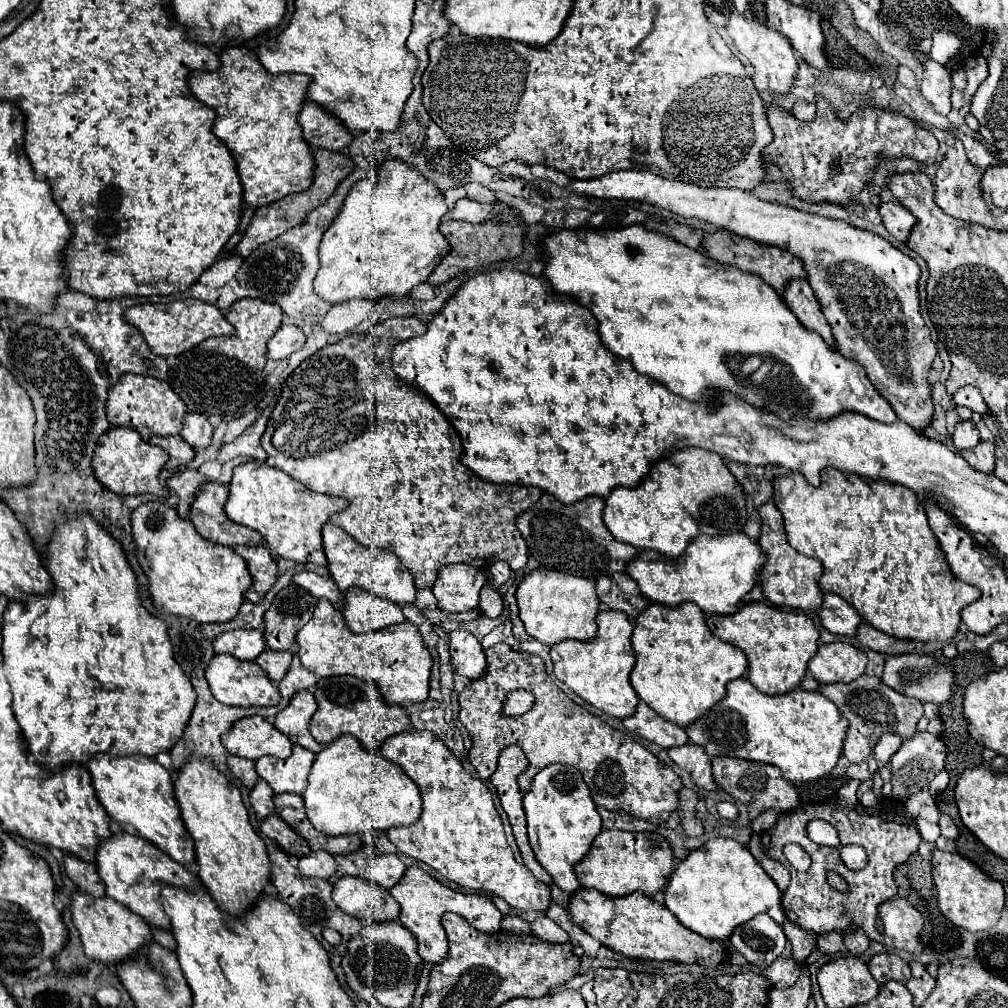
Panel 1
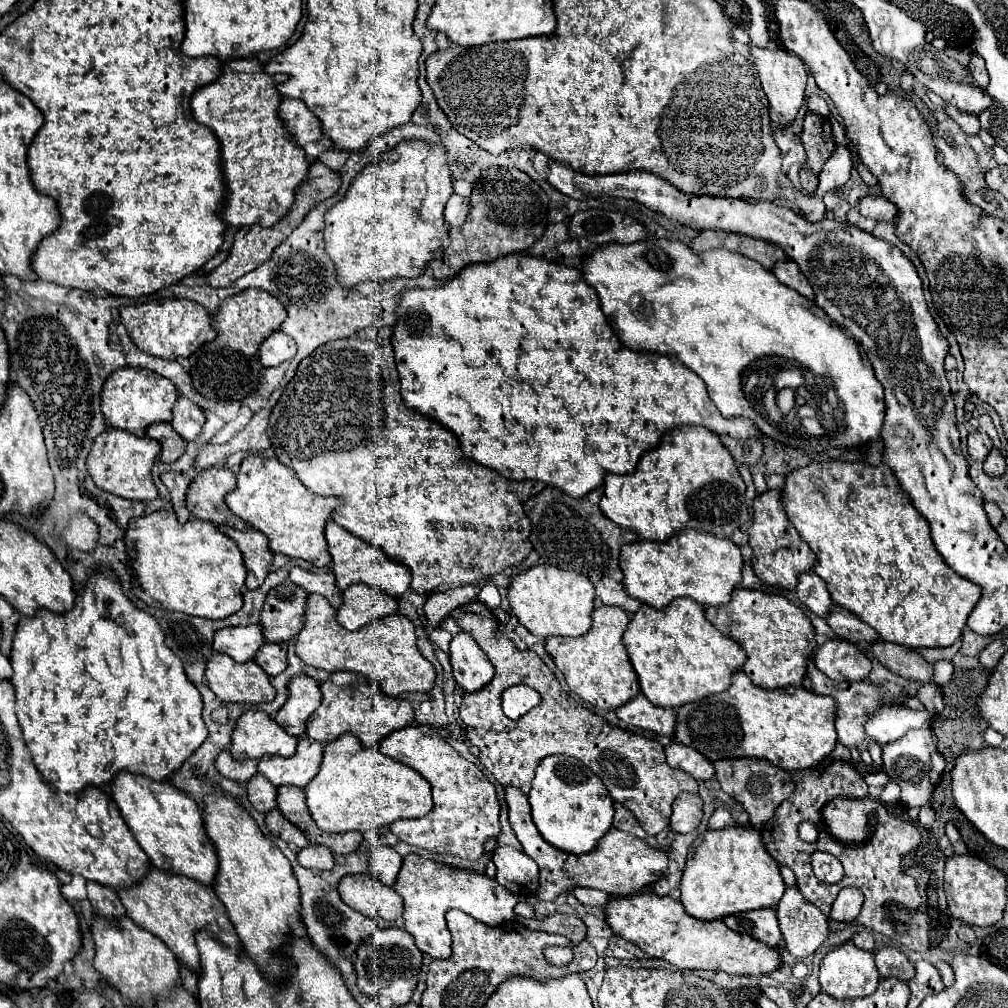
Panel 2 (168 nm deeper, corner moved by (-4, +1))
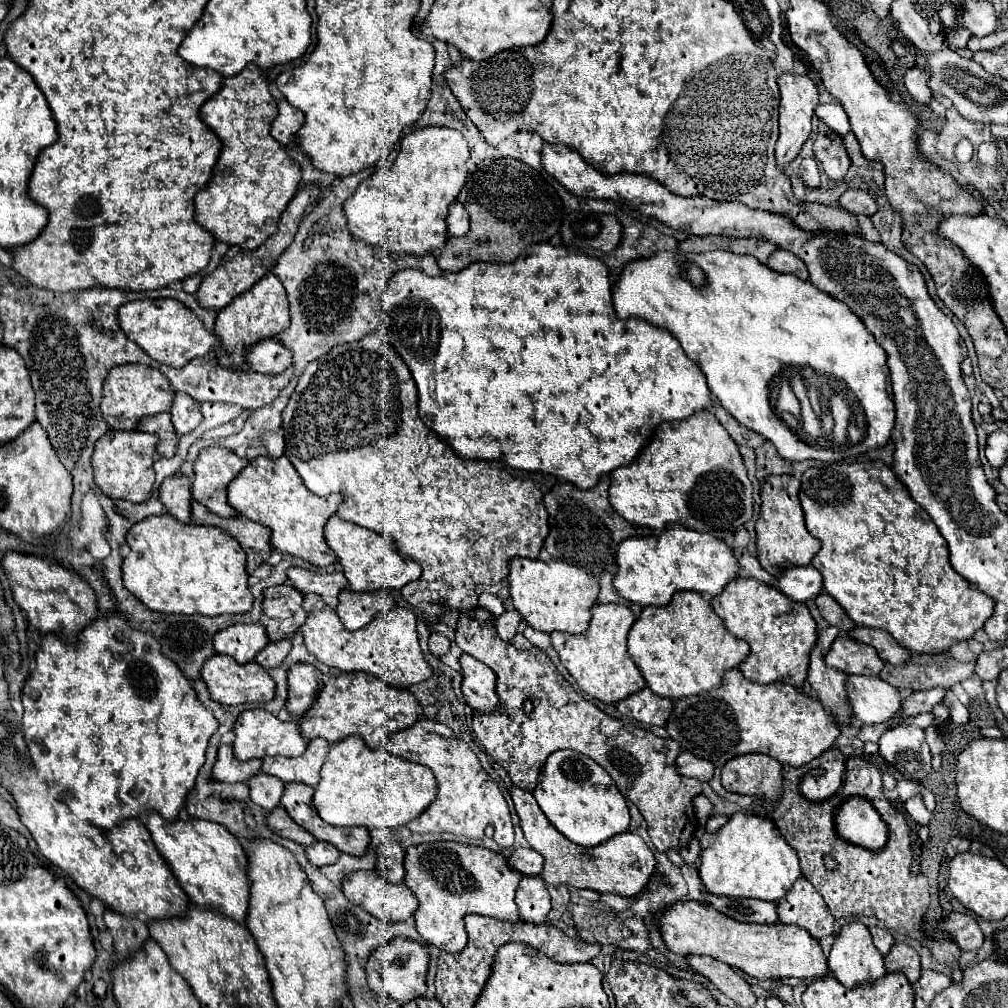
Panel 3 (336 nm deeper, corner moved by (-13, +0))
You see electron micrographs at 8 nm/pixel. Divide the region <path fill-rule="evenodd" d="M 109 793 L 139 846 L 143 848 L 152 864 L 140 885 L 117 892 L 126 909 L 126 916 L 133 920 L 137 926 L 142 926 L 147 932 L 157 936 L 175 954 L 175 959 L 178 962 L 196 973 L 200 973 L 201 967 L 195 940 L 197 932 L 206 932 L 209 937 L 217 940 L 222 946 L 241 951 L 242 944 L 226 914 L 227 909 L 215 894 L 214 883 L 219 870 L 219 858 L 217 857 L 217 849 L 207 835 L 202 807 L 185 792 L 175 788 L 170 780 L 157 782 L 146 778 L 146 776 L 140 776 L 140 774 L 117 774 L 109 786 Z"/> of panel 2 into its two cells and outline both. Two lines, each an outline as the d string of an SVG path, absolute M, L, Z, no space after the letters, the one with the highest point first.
M130 773L117 774L109 793L154 868L214 887L219 870L217 849L207 835L202 807L193 798L175 788L170 780L157 782Z
M151 865L140 885L117 893L126 909L126 916L137 926L142 926L147 932L163 941L175 954L175 959L193 972L200 973L201 967L195 940L197 932L206 932L219 944L232 950L242 949L237 931L226 914L225 905L217 898L214 887L204 886L193 879L174 876L170 871L164 872Z

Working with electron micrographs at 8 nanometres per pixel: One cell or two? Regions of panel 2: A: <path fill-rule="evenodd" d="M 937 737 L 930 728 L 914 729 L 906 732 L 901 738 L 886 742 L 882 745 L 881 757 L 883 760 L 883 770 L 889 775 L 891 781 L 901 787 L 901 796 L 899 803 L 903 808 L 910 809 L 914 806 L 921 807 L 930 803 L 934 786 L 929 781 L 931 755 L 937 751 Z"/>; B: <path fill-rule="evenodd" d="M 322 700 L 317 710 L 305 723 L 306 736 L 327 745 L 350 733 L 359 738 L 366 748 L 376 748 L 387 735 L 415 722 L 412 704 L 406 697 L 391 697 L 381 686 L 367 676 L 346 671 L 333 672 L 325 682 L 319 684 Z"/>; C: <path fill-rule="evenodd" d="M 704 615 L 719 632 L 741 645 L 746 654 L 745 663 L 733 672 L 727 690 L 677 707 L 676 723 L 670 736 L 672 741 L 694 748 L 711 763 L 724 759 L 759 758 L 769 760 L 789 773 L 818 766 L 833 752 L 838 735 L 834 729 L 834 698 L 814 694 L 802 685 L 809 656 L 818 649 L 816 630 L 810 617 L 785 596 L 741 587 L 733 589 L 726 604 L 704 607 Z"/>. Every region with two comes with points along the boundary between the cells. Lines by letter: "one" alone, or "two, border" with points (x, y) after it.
A: one
B: one
C: two, border (739, 669), (754, 683), (763, 687), (802, 685)

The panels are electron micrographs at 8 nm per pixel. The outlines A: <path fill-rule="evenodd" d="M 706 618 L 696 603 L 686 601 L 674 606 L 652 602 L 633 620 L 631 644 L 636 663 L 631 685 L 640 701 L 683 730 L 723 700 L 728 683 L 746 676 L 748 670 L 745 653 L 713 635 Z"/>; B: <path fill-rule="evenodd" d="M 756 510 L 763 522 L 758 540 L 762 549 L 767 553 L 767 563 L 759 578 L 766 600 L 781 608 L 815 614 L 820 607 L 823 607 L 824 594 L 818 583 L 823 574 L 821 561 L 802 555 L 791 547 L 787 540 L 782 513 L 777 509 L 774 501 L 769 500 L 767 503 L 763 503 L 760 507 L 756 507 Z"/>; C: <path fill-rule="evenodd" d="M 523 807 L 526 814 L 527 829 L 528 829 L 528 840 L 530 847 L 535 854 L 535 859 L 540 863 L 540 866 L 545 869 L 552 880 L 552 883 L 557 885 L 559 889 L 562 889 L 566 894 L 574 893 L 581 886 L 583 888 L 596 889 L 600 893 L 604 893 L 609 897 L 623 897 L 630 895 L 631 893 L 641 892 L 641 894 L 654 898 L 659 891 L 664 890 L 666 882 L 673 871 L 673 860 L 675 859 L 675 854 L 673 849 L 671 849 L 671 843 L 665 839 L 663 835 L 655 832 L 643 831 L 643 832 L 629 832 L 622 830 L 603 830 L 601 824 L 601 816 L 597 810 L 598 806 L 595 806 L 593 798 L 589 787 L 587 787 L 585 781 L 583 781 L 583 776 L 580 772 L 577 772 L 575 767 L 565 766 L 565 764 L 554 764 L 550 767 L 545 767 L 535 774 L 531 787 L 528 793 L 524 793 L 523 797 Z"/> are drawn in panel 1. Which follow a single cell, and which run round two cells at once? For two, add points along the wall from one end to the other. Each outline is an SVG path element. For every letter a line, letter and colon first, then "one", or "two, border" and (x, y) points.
A: one
B: one
C: two, border (602, 829), (592, 840), (584, 857), (573, 869), (576, 879), (582, 885)

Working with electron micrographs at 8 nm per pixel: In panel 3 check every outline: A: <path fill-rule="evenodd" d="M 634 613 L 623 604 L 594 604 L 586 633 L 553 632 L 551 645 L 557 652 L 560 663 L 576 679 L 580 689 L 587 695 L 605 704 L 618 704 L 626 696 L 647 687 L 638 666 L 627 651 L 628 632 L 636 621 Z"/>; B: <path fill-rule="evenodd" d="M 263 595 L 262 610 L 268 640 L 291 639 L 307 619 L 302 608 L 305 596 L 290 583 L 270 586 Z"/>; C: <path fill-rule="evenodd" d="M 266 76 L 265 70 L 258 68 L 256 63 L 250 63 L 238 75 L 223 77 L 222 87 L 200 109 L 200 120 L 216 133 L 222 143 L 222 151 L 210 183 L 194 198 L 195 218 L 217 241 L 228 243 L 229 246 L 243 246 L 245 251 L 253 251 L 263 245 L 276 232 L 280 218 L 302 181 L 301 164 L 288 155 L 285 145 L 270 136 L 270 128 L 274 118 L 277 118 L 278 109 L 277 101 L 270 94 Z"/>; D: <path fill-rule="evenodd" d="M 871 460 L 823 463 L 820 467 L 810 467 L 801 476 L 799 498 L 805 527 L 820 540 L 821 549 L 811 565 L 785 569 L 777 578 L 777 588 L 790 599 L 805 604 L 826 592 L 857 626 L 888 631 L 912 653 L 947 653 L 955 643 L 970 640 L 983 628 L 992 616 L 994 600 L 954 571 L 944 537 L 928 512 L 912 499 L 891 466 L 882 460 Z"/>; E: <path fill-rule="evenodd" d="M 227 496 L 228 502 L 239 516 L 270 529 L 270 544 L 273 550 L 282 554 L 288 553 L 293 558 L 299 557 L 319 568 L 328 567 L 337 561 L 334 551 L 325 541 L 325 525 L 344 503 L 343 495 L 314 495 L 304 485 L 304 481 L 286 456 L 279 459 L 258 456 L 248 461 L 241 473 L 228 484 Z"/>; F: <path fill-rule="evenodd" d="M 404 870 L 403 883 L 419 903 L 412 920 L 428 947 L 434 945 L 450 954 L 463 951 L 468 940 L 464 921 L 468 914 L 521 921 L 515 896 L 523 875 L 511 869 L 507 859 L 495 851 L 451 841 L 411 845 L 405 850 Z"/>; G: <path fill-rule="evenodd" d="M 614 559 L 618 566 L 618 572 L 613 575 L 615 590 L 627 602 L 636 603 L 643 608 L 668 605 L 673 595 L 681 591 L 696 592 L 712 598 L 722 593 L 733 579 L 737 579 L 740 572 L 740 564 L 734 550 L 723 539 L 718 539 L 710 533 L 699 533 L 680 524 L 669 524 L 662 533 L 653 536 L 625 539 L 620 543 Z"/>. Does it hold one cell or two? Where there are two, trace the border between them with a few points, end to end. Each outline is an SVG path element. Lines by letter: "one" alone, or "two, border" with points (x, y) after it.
A: one
B: one
C: one
D: two, border (811, 563), (821, 575), (822, 587), (825, 591)
E: one
F: one
G: one

